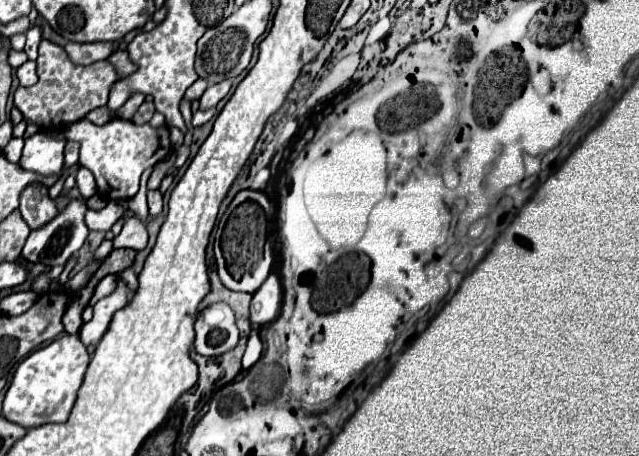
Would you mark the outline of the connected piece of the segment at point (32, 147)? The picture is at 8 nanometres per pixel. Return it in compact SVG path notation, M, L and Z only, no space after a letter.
M36 132L24 140L20 164L38 174L56 174L64 166L66 138L52 138L52 134Z

